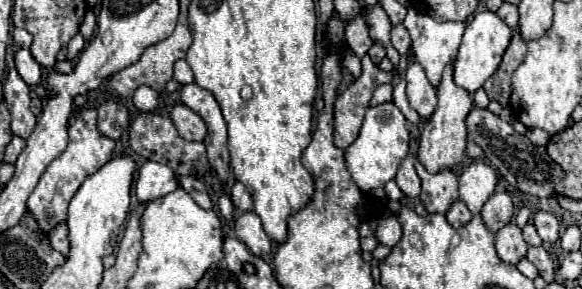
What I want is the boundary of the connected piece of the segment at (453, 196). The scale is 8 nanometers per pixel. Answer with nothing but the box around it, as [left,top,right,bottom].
[415,159,459,213]

